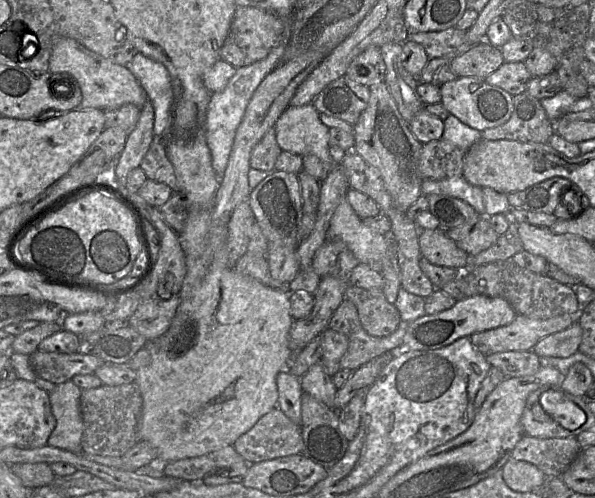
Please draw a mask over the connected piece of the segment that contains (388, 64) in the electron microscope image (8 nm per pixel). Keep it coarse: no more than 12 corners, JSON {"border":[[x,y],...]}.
{"border":[[403,44],[380,47],[384,82],[408,123],[423,108],[401,62]]}

